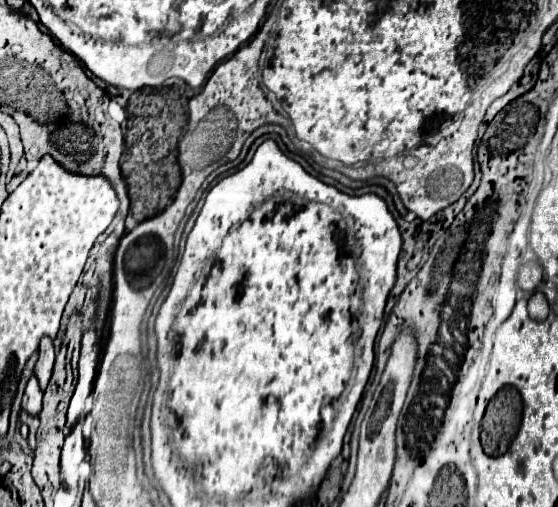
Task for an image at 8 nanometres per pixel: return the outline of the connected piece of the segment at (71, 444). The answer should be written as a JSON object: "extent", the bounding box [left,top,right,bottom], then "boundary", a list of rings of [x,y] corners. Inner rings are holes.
{"extent":[62,420,84,468],"boundary":[[[82,420],[72,428],[70,436],[62,448],[62,466],[76,468],[84,460],[84,434],[82,434]]]}

